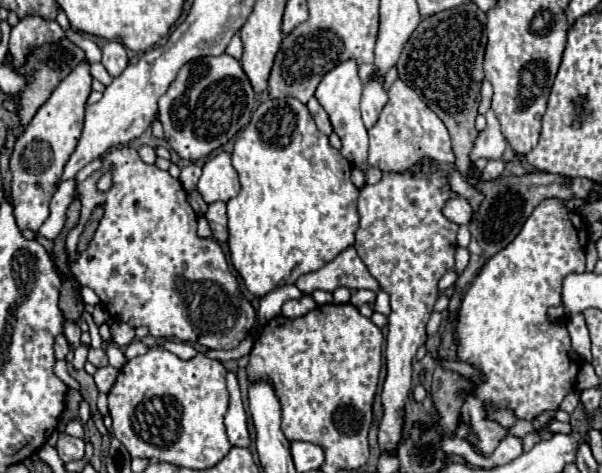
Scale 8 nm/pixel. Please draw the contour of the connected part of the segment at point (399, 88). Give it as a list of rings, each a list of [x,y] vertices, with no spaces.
[[[400,79],[394,81],[388,89],[388,103],[384,105],[376,125],[368,131],[370,151],[368,163],[380,171],[404,171],[410,169],[420,157],[430,157],[436,163],[454,163],[454,153],[450,147],[450,135],[446,125],[438,115],[422,103],[422,99]]]

